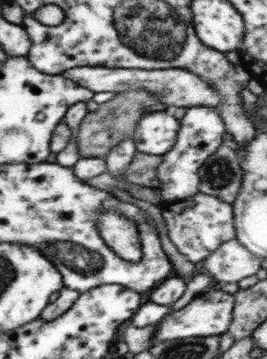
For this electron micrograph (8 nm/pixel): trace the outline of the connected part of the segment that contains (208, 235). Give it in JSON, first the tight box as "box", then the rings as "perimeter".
{"box":[162,193,236,262],"perimeter":[[[205,193],[195,194],[193,198],[162,208],[168,236],[189,262],[204,261],[224,242],[236,238],[232,204]]]}

